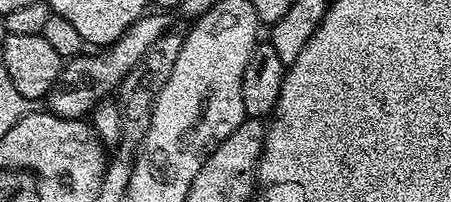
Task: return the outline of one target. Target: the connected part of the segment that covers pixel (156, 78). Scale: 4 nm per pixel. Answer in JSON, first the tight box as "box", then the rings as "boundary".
{"box":[104,30,184,175],"boundary":[[[179,30],[168,31],[130,69],[127,77],[120,82],[118,88],[118,106],[120,109],[120,140],[114,147],[114,161],[105,162],[104,173],[106,175],[128,175],[132,171],[132,160],[138,150],[138,145],[144,142],[144,135],[150,129],[150,117],[154,117],[154,105],[158,101],[158,93],[162,93],[163,86],[170,80],[175,62],[184,44],[184,35]]]}

